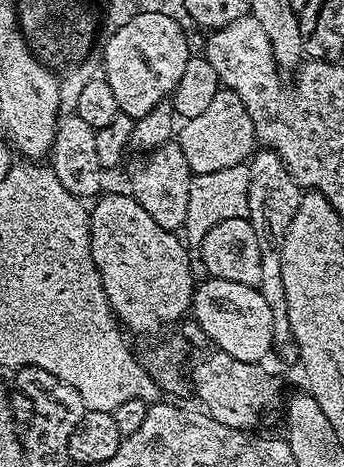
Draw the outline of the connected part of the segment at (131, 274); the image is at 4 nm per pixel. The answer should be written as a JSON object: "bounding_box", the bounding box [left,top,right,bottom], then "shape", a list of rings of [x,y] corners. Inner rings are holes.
{"bounding_box":[90,192,197,333],"shape":[[[104,192],[90,206],[93,263],[99,269],[103,290],[116,318],[135,333],[155,333],[174,321],[174,325],[182,322],[188,316],[192,308],[197,278],[191,274],[191,257],[187,254],[189,249],[181,240],[180,234],[160,227],[149,216],[149,211],[141,207],[141,203],[137,203],[134,197],[126,192],[123,193]]]}

